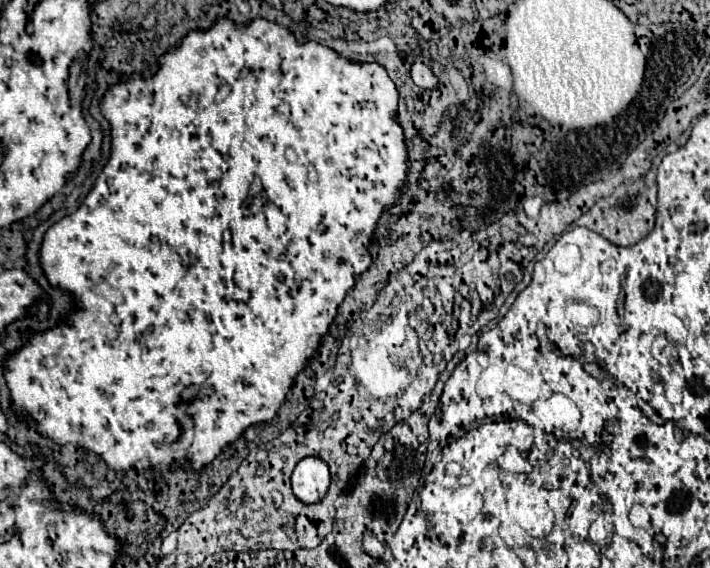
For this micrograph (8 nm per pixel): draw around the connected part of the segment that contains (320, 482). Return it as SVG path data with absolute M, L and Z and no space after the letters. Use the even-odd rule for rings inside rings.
M319 457L301 459L291 477L293 493L303 503L317 503L325 495L329 481L331 481L329 467Z

